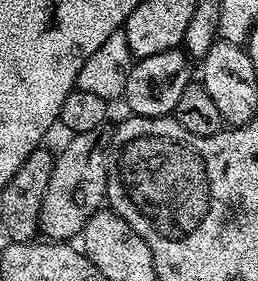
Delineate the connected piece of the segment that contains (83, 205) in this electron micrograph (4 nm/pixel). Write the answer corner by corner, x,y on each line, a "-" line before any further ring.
104,125
89,133
72,134
63,152
55,155
53,177
49,177
49,189
41,204
39,219
39,230
48,240
71,241
74,235
75,238
82,236
89,217
104,206
111,132
112,128

